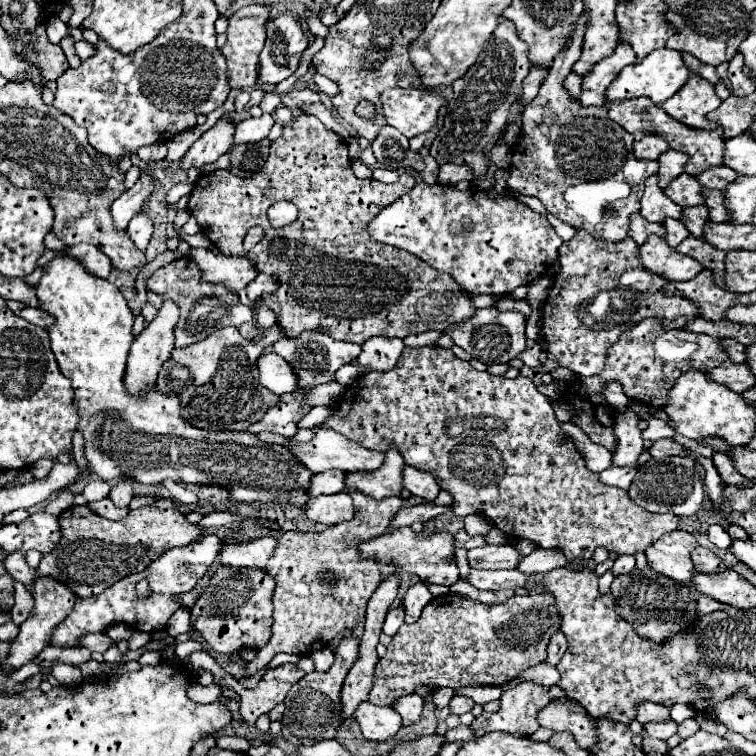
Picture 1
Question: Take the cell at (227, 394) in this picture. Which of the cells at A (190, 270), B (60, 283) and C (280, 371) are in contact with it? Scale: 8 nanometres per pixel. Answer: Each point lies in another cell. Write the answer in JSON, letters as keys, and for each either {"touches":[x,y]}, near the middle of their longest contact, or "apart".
{"A":{"touches":[217,329]},"B":{"touches":[188,420]},"C":{"touches":[258,376]}}

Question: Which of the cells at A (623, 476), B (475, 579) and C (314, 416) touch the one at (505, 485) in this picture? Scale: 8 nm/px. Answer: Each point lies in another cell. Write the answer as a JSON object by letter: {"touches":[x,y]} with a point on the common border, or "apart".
{"A":{"touches":[610,485]},"B":"apart","C":{"touches":[326,416]}}

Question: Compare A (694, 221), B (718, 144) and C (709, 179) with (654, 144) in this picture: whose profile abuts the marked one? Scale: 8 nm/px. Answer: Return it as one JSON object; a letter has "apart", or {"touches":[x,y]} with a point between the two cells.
{"A":"apart","B":{"touches":[656,135]},"C":"apart"}

